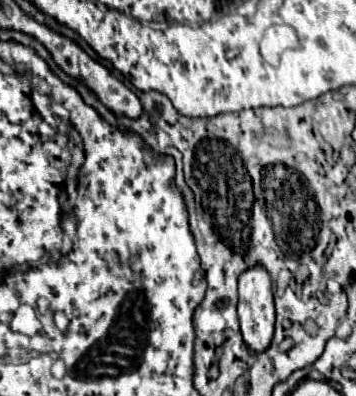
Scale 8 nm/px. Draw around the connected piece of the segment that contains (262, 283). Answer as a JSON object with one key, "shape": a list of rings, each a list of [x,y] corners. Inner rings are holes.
{"shape":[[[255,266],[239,276],[239,320],[241,334],[251,352],[265,352],[273,340],[275,308],[271,278],[267,270]]]}

